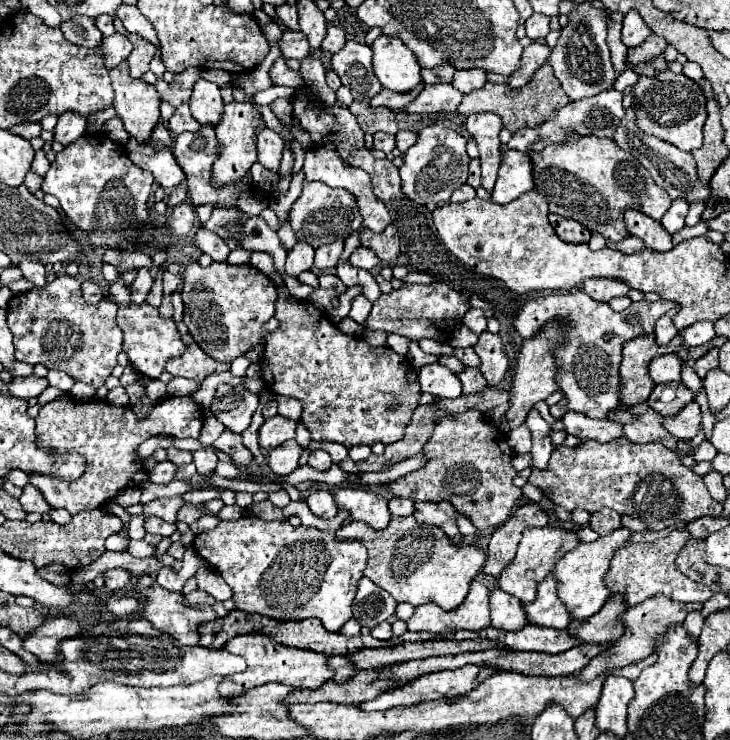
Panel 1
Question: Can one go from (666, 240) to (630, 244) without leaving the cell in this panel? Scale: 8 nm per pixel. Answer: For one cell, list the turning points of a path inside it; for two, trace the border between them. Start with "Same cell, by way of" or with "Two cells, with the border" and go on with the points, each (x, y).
Two cells, with the border (629, 235), (635, 236), (636, 238), (643, 240), (644, 244), (646, 245), (646, 249)

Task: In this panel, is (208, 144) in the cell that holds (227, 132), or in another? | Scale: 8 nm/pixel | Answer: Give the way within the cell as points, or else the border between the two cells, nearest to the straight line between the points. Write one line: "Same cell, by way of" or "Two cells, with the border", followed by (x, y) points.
Two cells, with the border (215, 125), (220, 151), (211, 173), (211, 183), (214, 183), (217, 187), (236, 185), (250, 171)

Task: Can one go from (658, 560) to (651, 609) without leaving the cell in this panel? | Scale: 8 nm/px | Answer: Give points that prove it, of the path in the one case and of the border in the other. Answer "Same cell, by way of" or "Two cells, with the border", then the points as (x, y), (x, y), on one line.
Two cells, with the border (627, 607), (639, 606), (643, 601), (659, 595), (667, 596), (670, 600), (679, 603), (703, 603)

